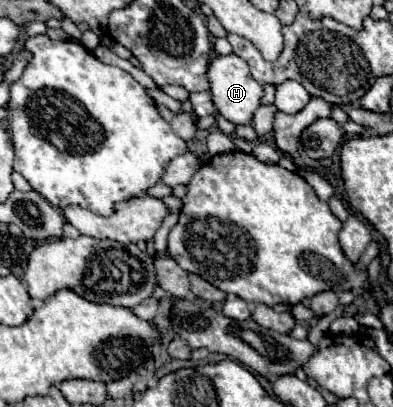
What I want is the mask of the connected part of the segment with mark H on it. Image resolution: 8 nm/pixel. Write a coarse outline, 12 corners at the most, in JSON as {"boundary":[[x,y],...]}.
{"boundary":[[236,54],[214,56],[210,96],[232,124],[250,124],[262,86]]}

